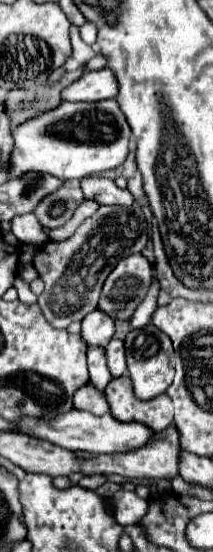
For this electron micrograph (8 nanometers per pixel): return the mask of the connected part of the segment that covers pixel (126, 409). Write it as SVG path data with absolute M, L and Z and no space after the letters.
M128 376L112 378L104 394L108 398L110 412L116 420L142 422L150 426L154 432L162 432L172 424L174 416L172 400L166 394L160 394L148 402L138 400Z

